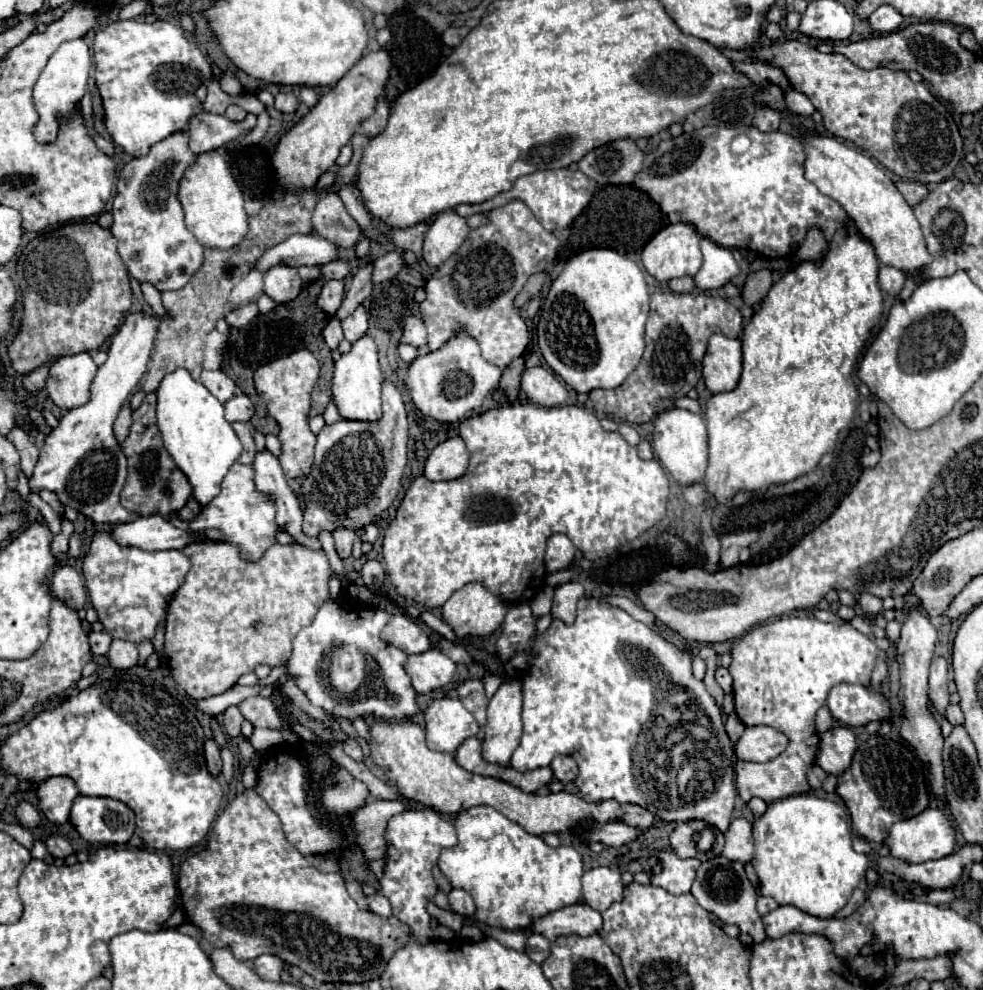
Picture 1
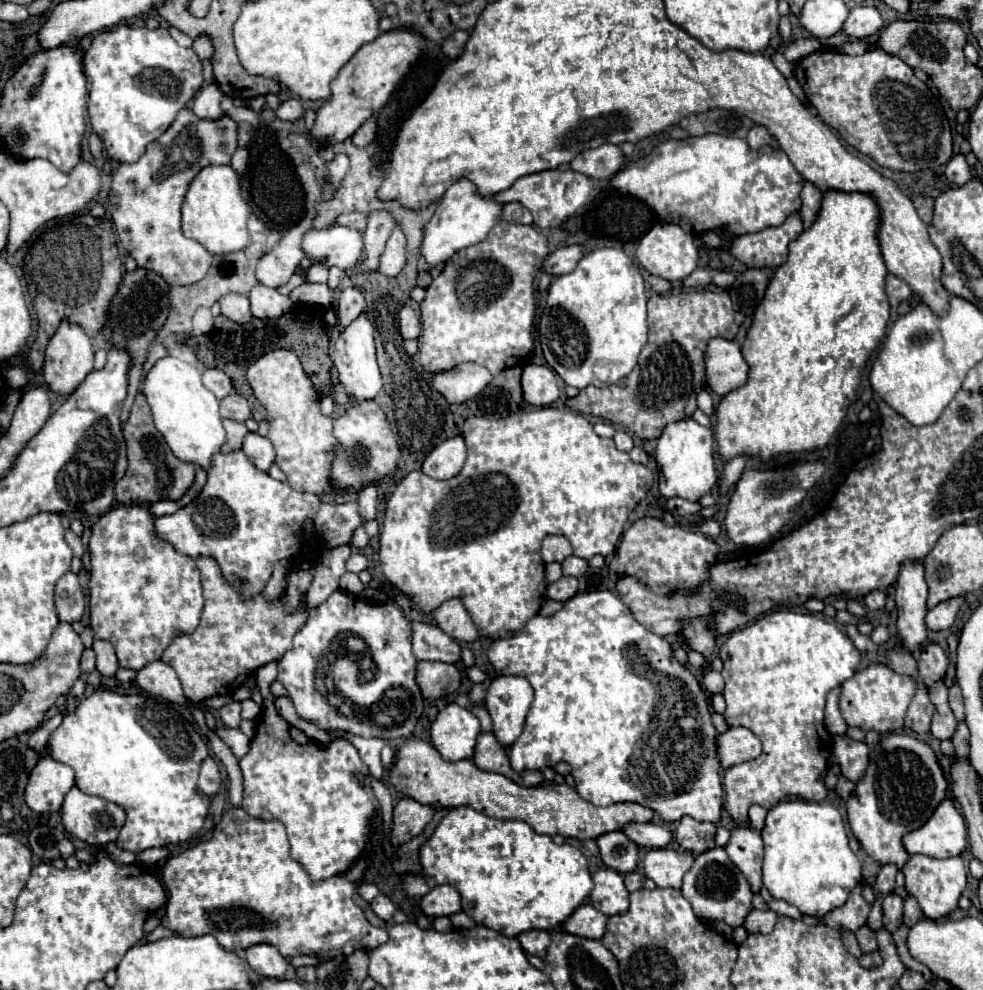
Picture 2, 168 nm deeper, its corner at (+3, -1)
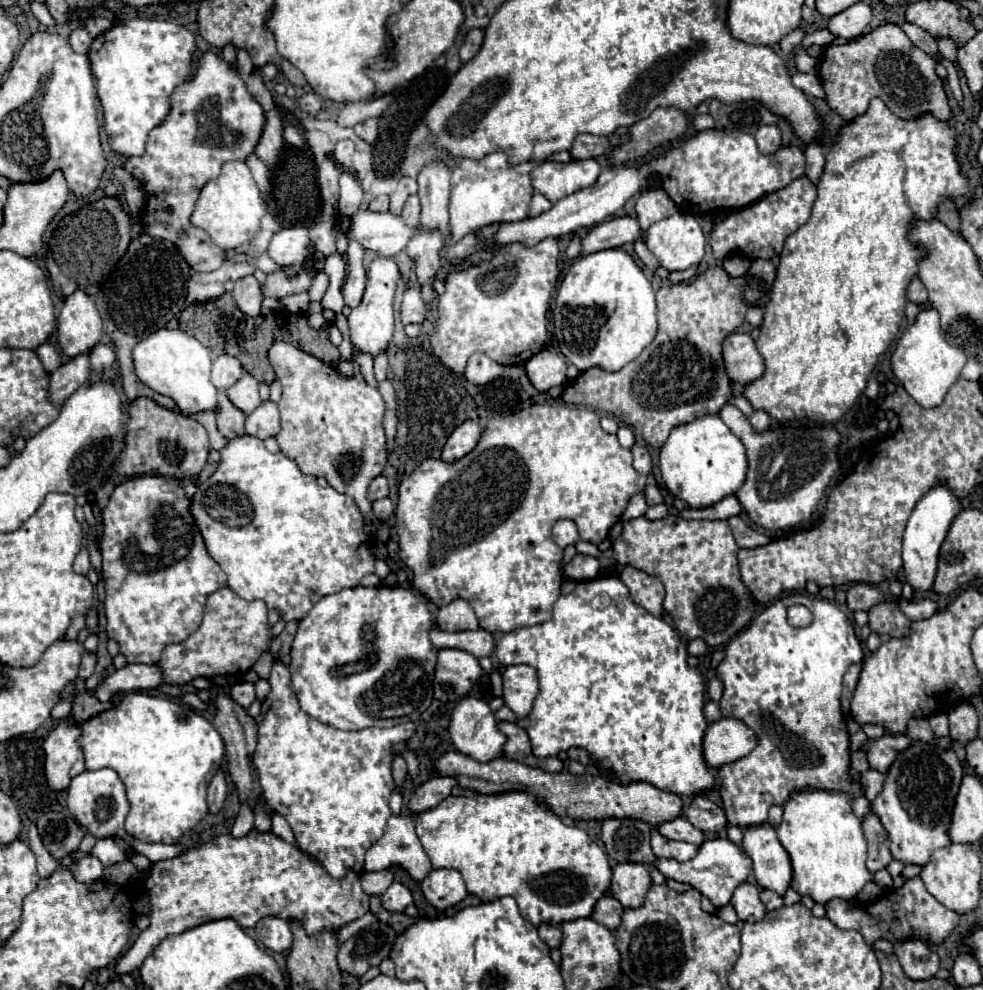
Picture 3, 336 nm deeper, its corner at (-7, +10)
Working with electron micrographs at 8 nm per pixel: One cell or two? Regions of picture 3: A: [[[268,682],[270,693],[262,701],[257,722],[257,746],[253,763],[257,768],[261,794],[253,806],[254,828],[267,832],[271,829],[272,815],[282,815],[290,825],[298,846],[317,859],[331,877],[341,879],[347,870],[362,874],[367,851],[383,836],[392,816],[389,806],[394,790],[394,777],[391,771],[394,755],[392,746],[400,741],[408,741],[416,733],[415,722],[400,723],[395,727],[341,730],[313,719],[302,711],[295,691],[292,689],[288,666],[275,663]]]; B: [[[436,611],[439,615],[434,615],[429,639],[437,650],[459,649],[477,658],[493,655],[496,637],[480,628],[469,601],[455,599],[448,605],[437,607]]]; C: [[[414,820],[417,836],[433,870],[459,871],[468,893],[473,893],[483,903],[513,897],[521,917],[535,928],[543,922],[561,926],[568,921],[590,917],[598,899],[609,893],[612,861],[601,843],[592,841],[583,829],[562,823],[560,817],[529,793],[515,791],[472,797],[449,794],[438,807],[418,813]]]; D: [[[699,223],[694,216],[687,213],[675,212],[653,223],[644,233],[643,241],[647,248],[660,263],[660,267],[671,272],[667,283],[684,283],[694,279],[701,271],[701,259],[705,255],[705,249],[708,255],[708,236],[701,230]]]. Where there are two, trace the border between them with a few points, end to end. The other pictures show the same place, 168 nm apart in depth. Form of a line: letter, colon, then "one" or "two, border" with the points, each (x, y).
A: one
B: two, border (435, 620), (441, 628), (450, 631), (480, 628)
C: one
D: two, border (700, 267), (693, 265), (671, 272)

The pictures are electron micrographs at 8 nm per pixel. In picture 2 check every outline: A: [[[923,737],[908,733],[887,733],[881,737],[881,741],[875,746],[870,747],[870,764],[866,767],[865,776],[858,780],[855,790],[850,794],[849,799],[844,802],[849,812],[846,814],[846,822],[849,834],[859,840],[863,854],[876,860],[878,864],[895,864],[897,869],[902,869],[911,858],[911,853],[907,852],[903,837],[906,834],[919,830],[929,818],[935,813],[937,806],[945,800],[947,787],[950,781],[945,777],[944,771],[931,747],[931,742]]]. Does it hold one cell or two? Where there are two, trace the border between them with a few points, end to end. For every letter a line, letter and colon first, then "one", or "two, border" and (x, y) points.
A: one

